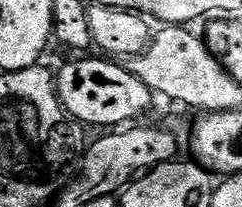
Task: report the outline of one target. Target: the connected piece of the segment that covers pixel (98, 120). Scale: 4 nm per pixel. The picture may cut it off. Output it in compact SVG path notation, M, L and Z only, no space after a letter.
M111 59L103 60L107 61L71 61L57 73L59 102L84 126L123 127L139 119L134 117L141 116L150 107L153 94L122 64Z

